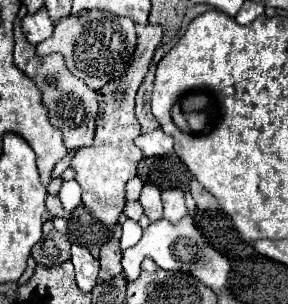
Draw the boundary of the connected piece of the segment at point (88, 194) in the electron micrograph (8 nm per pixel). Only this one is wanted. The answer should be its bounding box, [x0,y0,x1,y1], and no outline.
[70,26,162,228]

